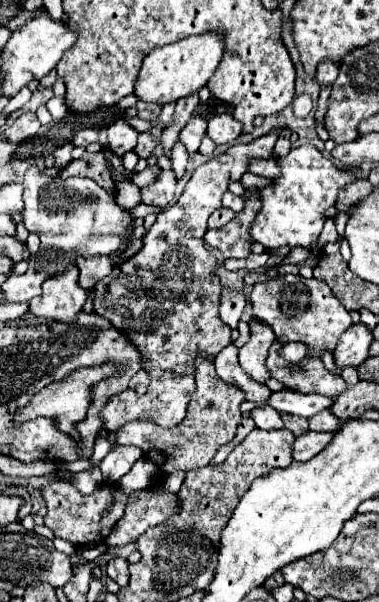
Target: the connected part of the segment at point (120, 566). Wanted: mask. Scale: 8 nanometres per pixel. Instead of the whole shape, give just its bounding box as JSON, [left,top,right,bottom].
[106,558,130,586]

